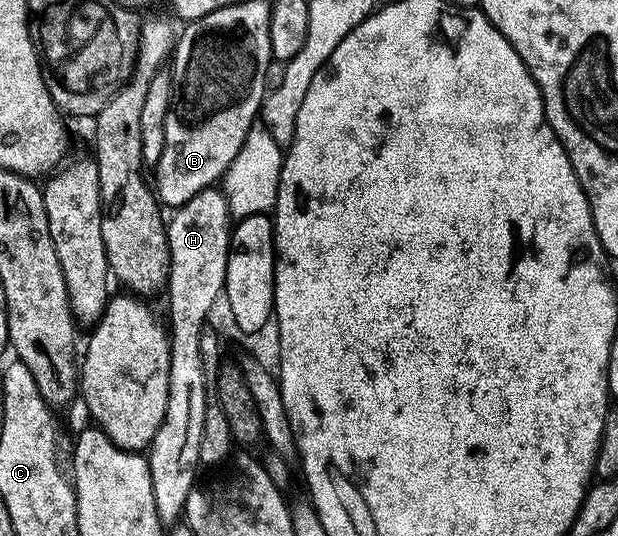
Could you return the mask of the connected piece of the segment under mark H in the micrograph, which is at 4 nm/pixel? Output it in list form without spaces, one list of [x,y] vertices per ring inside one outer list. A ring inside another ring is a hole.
[[[216,187],[205,188],[195,198],[191,198],[176,209],[168,217],[167,235],[169,237],[169,393],[167,394],[167,414],[163,414],[163,422],[150,442],[147,449],[147,459],[151,470],[151,482],[155,494],[155,510],[158,516],[180,517],[185,511],[188,495],[198,483],[197,468],[201,464],[199,458],[199,442],[203,442],[203,418],[207,406],[211,403],[211,392],[205,382],[205,367],[203,354],[199,350],[201,331],[207,326],[205,320],[213,303],[218,303],[225,286],[227,274],[227,258],[229,257],[229,237],[231,235],[231,215],[225,195]]]

